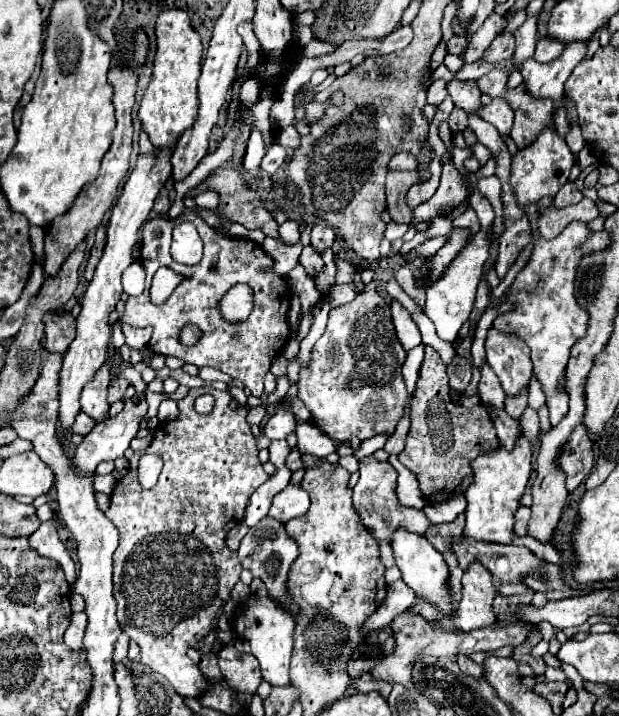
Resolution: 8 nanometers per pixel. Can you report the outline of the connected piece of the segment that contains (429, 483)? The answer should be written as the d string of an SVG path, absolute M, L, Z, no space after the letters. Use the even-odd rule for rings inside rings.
M426 347L416 391L412 395L410 419L412 427L406 435L406 447L398 459L418 477L420 489L428 503L442 503L442 499L448 499L462 479L472 475L472 461L482 453L496 451L500 445L484 405L466 409L452 403L448 395L446 367L432 347Z

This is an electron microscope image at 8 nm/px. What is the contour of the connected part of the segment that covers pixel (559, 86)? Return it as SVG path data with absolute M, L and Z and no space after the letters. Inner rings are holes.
M568 43L564 53L552 63L538 63L534 59L524 61L522 77L526 93L534 99L552 99L554 103L564 101L564 83L572 69L584 59L586 43Z

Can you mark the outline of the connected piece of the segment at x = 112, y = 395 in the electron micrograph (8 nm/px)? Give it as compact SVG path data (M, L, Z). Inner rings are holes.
M122 377L112 379L110 385L108 385L108 401L110 401L110 403L120 401L120 397L122 397L124 391L126 391L126 387L128 387L128 381L126 381L126 379L122 379Z

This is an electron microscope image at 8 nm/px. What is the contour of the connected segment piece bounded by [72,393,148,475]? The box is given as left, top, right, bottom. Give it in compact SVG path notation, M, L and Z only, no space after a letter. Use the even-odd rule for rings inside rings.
M136 393L132 399L124 401L124 409L122 409L116 417L110 417L110 419L106 419L106 421L96 423L94 429L84 437L84 441L82 441L82 443L76 447L76 451L74 451L72 461L74 461L74 471L76 471L76 475L92 475L98 463L110 461L110 459L114 461L114 459L122 457L124 451L128 449L130 441L132 441L134 435L136 435L138 425L140 425L140 421L142 421L142 417L146 415L146 409L148 409L148 405L146 405L146 399L144 399L144 393Z

